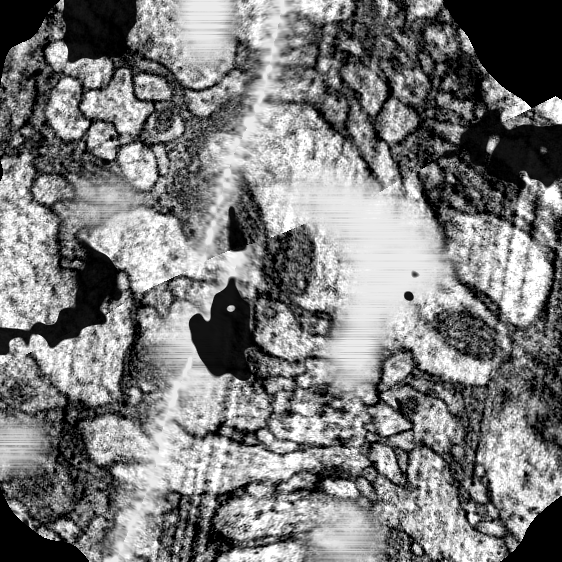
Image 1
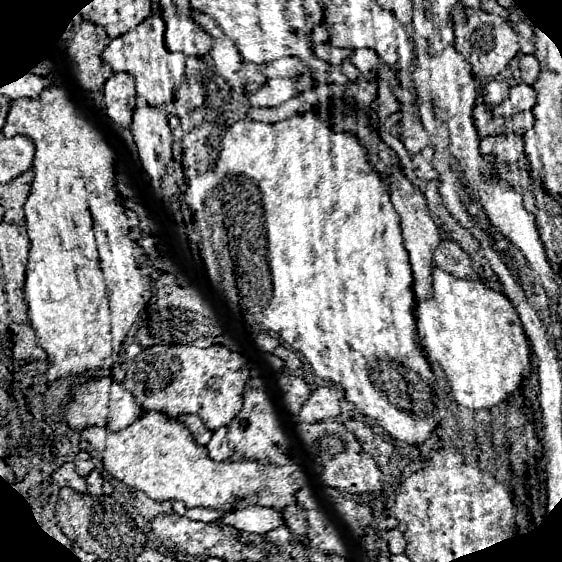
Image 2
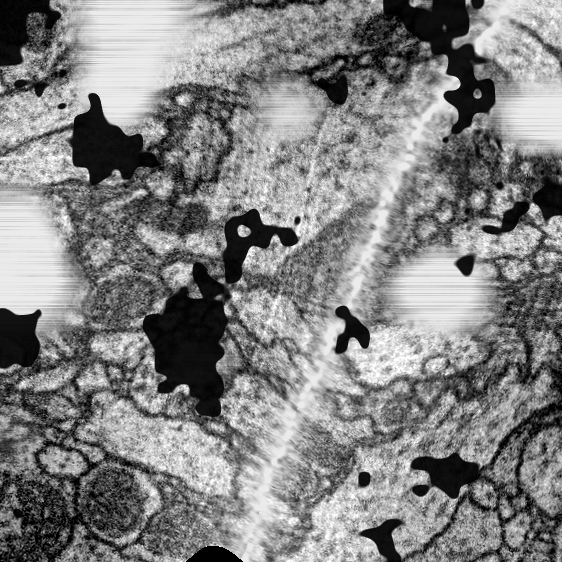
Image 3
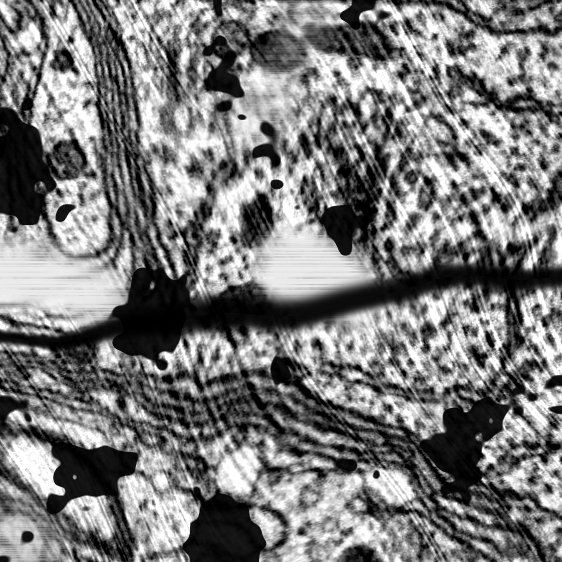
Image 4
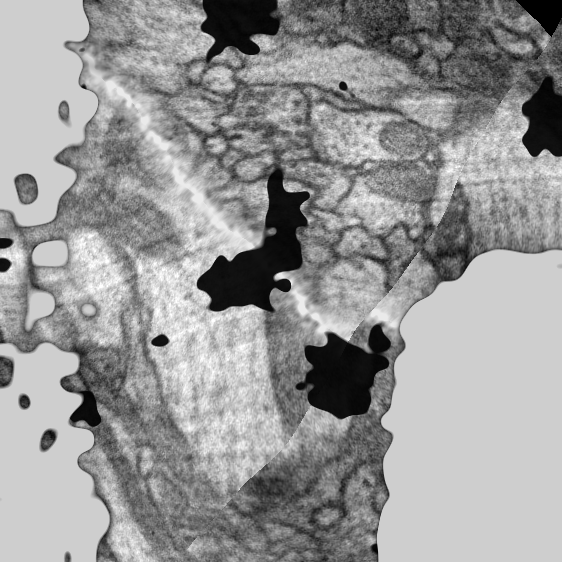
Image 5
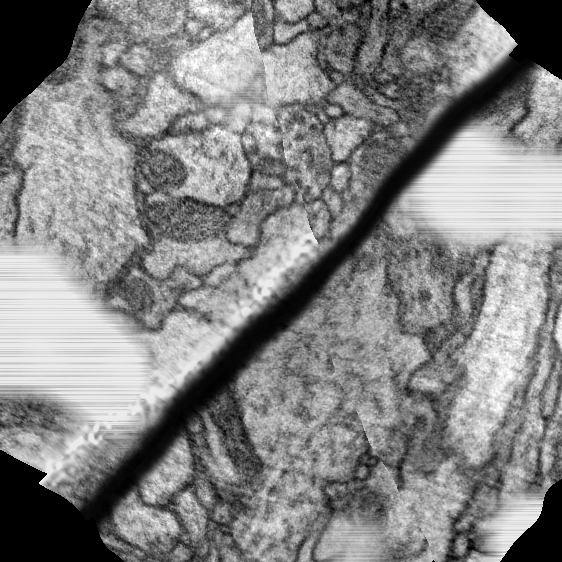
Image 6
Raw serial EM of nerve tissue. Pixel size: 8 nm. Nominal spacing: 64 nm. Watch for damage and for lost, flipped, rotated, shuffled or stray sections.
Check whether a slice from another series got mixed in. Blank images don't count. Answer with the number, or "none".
4

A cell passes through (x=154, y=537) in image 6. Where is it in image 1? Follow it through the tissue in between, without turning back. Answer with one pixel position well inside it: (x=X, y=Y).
(x=94, y=70)

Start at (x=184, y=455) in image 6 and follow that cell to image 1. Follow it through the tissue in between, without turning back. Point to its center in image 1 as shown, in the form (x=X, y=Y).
(x=116, y=104)

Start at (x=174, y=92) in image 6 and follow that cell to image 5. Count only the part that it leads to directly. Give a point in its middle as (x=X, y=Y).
(x=433, y=110)

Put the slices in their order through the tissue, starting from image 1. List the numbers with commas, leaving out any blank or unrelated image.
1, 2, 5, 3, 6

